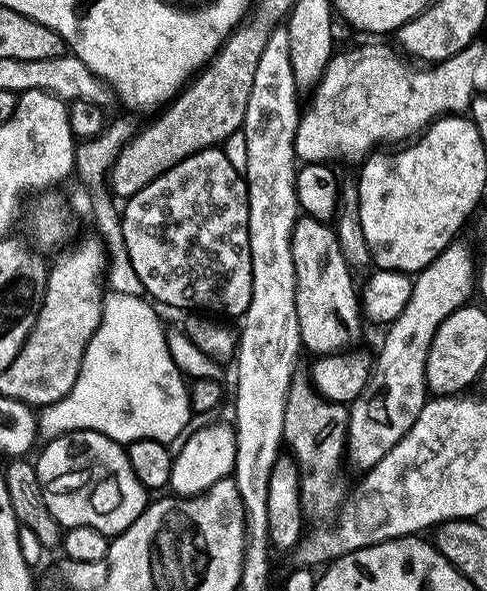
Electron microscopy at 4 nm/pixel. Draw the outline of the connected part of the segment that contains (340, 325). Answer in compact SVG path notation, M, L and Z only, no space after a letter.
M300 218L293 232L292 258L295 261L296 311L299 315L302 346L308 352L310 349L318 358L345 353L352 346L349 344L361 333L363 311L357 281L353 278L353 273L343 257L336 230L326 222L313 218Z

